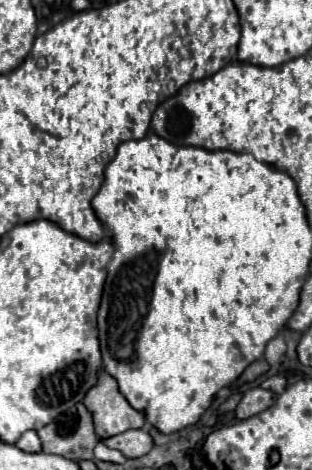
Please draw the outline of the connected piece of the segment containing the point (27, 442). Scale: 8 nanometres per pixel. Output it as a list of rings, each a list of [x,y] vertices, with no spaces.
[[[27,430],[19,440],[17,440],[17,448],[21,448],[23,452],[39,452],[41,450],[41,440],[37,436],[35,430]]]

